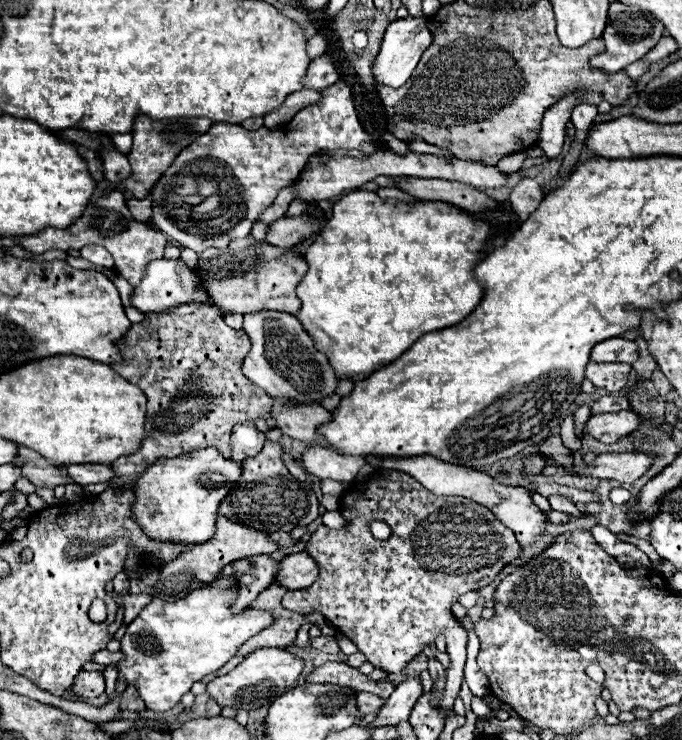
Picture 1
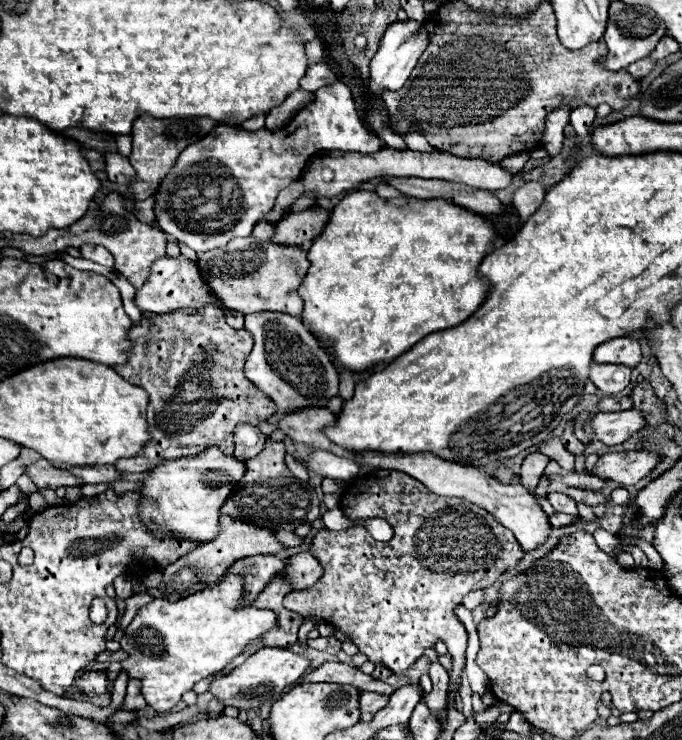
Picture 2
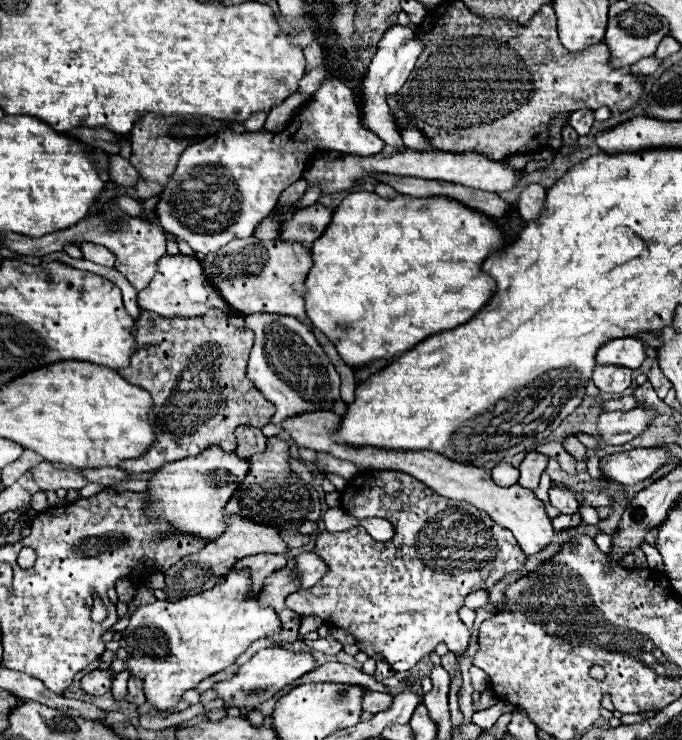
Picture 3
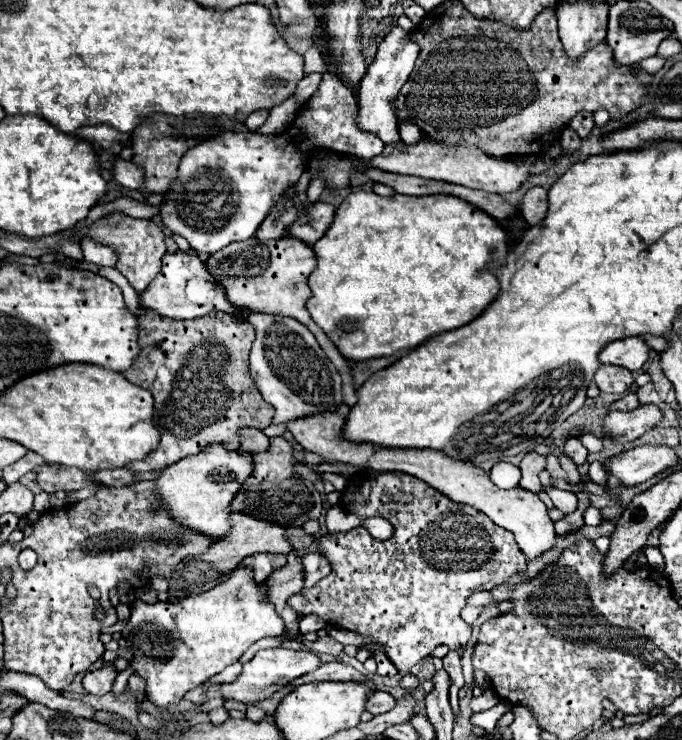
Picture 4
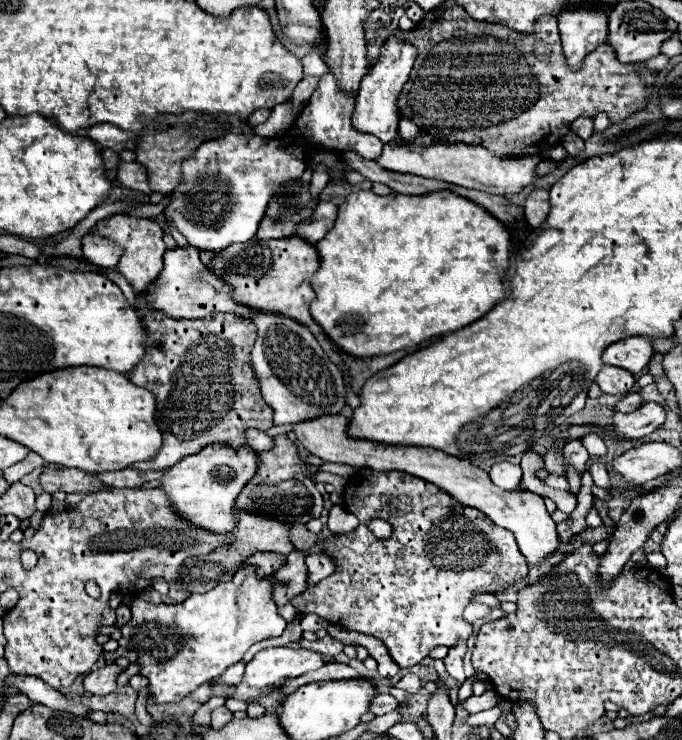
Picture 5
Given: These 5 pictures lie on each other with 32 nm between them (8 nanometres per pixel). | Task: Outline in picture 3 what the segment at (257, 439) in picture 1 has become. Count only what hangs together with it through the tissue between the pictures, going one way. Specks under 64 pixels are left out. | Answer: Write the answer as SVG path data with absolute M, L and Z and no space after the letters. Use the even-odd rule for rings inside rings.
M240 426L236 430L236 438L238 438L238 448L236 454L242 458L250 458L256 452L264 452L268 438L262 434L260 428L254 426Z

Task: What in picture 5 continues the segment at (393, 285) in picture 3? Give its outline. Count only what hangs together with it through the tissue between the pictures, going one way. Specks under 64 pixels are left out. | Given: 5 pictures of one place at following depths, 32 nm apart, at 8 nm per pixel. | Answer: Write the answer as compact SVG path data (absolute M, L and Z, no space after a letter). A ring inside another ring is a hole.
M370 190L354 192L338 208L336 226L316 244L316 248L320 252L322 264L312 278L312 286L316 290L316 300L310 304L312 318L324 328L324 332L330 336L332 342L336 342L344 352L350 352L350 356L356 356L356 358L390 354L400 348L420 344L430 336L440 336L440 334L470 326L472 322L480 320L486 312L490 312L496 304L504 302L510 296L510 288L504 288L504 276L510 268L508 260L512 256L512 242L510 242L508 228L500 220L496 220L496 216L492 216L486 208L480 208L480 204L454 192L428 192L428 196L400 196L398 192L392 192L388 196L376 196Z

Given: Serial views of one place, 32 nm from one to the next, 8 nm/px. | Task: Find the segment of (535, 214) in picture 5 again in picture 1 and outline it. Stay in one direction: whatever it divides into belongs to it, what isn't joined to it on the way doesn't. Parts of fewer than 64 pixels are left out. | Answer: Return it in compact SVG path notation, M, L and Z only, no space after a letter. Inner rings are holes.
M530 178L520 180L518 186L510 194L510 204L516 210L516 214L520 216L520 220L526 220L540 206L542 200L544 200L542 186Z

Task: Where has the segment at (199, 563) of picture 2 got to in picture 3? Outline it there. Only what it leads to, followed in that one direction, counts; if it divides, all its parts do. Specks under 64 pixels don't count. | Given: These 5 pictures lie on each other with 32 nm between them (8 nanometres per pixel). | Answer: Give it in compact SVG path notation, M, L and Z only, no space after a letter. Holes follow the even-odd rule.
M238 514L226 516L226 524L228 524L228 528L222 536L212 540L198 554L192 554L192 556L186 556L184 560L180 560L180 564L176 564L168 572L168 576L166 576L166 582L168 582L166 594L170 594L168 600L182 600L184 596L198 594L202 590L216 586L218 582L222 582L226 578L226 574L232 570L232 566L238 560L242 560L244 556L252 556L256 552L288 552L286 542L280 538L280 532L282 532L280 528L258 524L258 522L238 516Z

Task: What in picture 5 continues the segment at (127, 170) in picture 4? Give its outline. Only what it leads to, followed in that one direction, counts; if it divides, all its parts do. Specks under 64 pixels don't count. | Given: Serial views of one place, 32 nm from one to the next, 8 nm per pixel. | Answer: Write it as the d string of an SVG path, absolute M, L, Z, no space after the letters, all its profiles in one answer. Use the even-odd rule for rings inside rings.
M120 162L120 166L118 166L118 182L132 188L132 190L152 194L150 186L148 186L148 170L138 162Z

